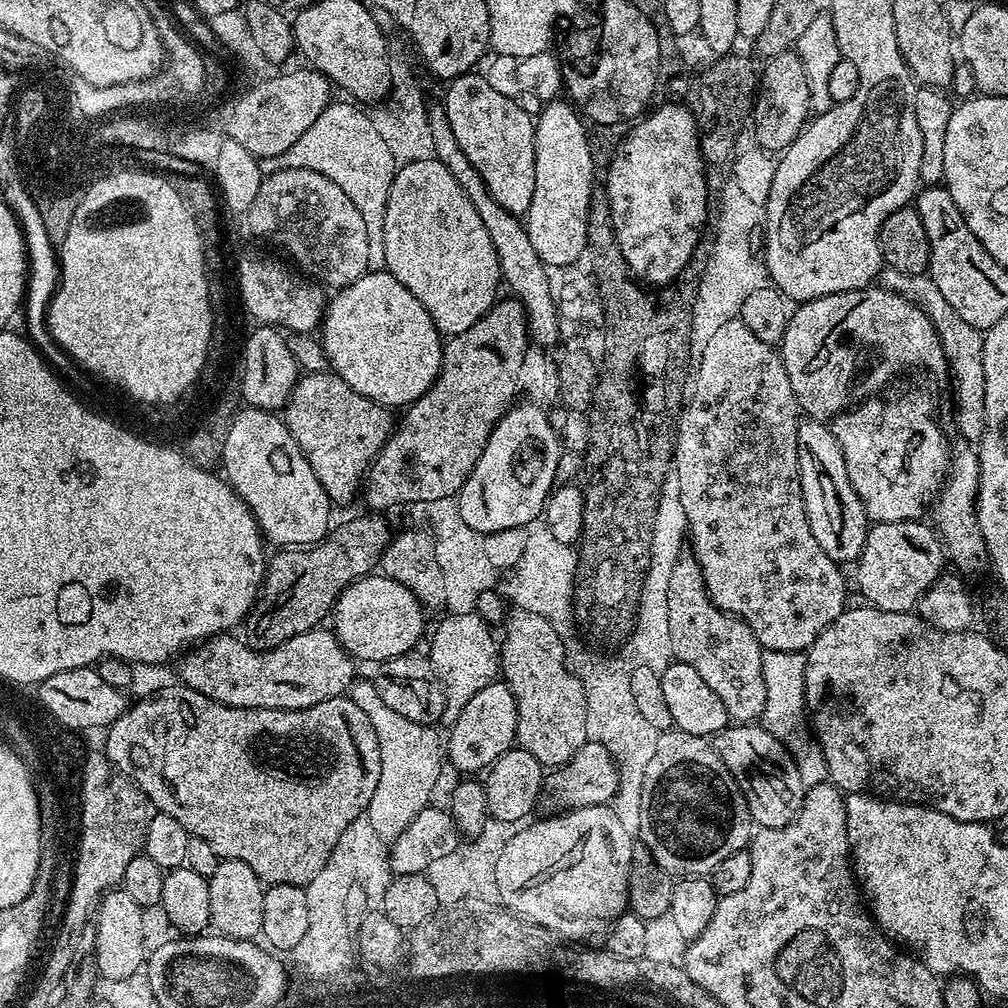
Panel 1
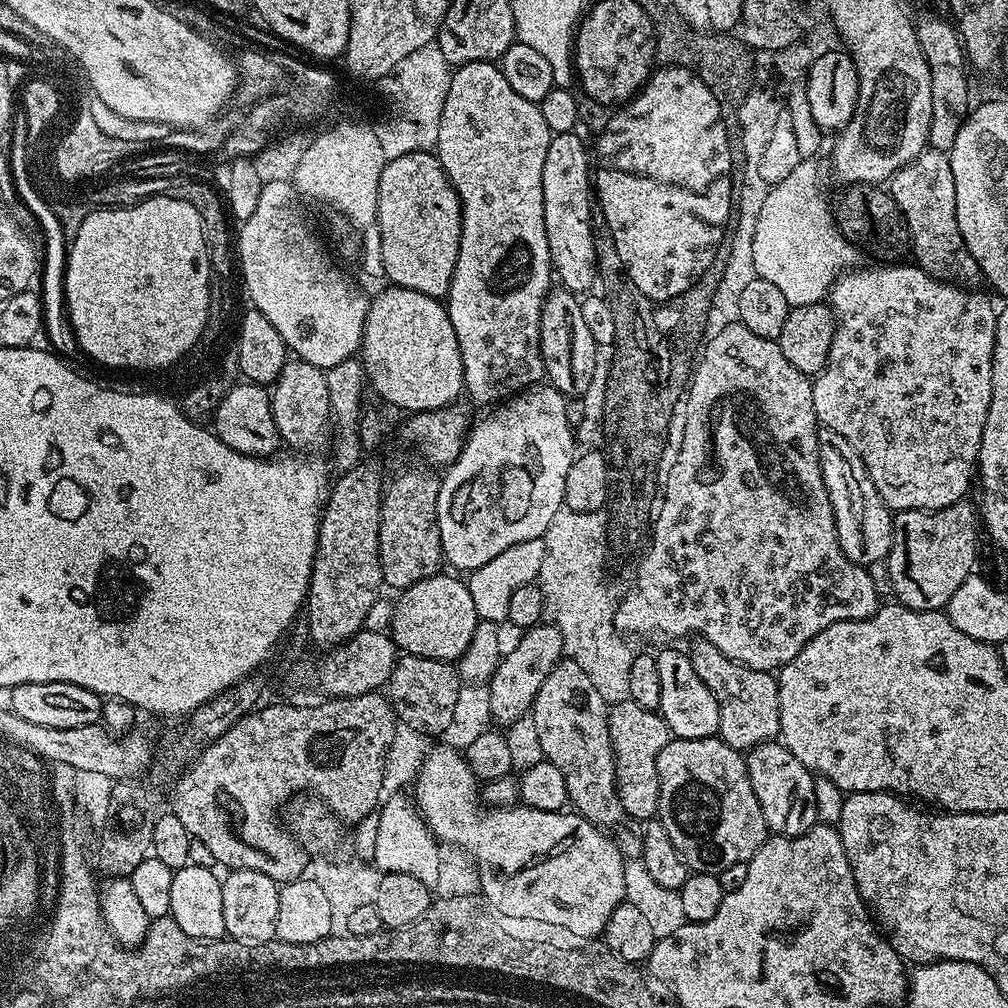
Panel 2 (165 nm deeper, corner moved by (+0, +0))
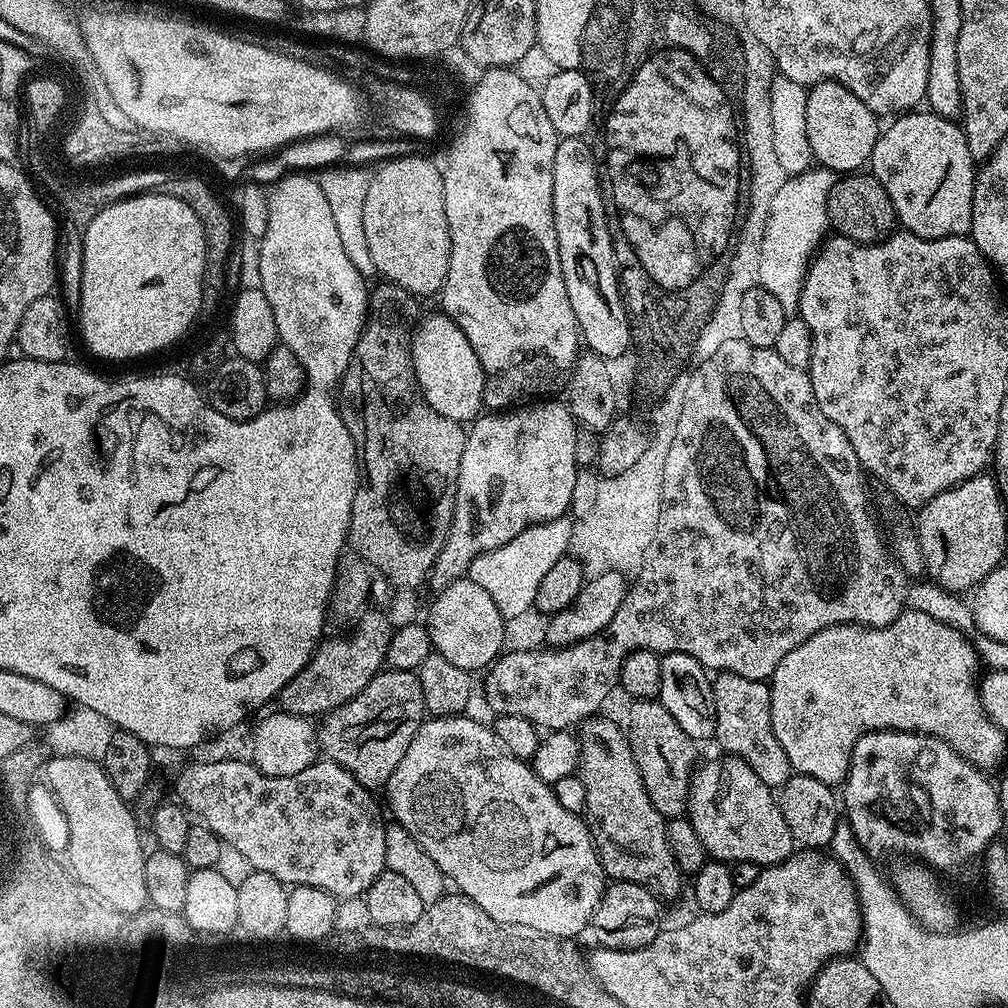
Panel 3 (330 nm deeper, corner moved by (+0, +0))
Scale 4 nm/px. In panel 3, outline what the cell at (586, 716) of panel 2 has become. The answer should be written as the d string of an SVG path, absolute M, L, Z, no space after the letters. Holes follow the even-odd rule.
M597 714L579 725L578 739L578 775L582 786L586 786L582 819L601 855L600 864L604 867L605 877L612 882L625 880L641 884L661 901L675 901L680 896L682 873L666 838L666 817L654 810L650 794L646 794L646 786L642 786L642 774L638 762L634 762L625 729L607 720L604 714Z

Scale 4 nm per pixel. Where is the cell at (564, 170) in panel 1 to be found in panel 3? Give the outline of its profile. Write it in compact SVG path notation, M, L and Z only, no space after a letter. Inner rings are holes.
M566 137L561 139L558 150L554 154L554 230L558 234L558 258L560 259L560 269L562 270L562 278L566 282L566 294L570 298L570 306L574 310L574 318L576 325L580 328L580 335L583 343L587 345L591 351L597 352L599 356L603 356L605 360L614 358L625 352L629 345L629 335L632 333L632 326L629 319L624 315L622 310L622 302L616 300L616 287L620 285L621 277L618 275L616 267L616 252L612 248L612 235L608 229L608 215L604 212L604 196L600 192L601 169L596 169L596 156L588 151L586 140L581 137Z

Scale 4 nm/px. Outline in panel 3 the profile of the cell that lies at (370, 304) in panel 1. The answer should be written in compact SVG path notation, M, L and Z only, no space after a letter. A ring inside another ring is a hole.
M437 314L427 316L417 325L413 333L412 369L416 372L416 381L420 384L420 392L438 414L451 420L471 422L481 415L484 408L484 371L482 362L478 362L478 354L474 354L474 346L466 339L466 334L455 324L449 316Z

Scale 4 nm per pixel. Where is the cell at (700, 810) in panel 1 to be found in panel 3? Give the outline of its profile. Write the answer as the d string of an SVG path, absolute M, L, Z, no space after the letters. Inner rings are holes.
M721 755L721 760L708 760L692 773L688 791L686 818L694 826L709 857L729 865L754 862L761 866L780 864L794 852L794 841L786 818L782 818L777 793L750 770L738 756Z

